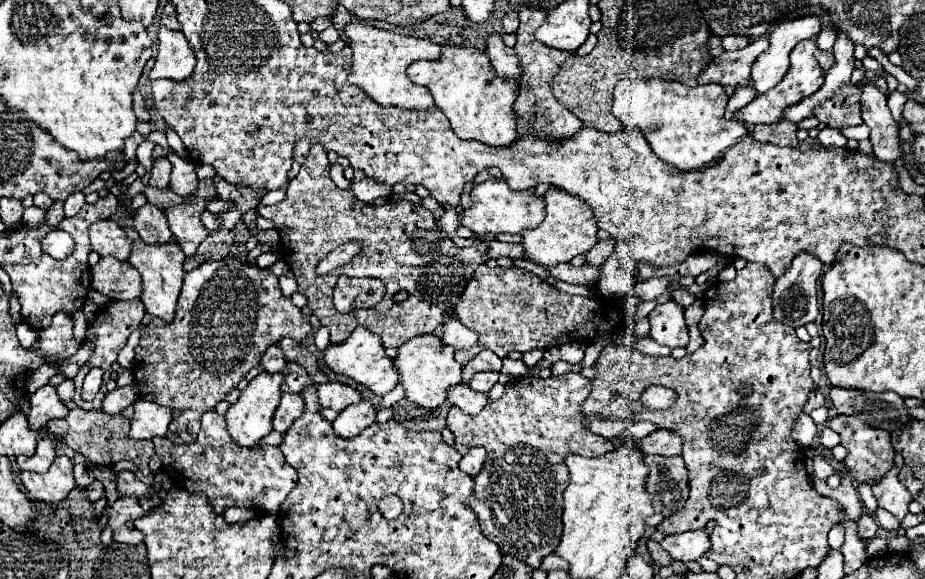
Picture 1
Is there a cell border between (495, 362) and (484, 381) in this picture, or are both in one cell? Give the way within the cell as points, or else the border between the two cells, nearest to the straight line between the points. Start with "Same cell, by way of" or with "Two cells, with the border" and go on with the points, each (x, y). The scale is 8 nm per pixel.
Two cells, with the border (467, 385), (471, 381), (471, 378), (475, 374), (478, 374), (479, 372), (491, 371), (499, 373)

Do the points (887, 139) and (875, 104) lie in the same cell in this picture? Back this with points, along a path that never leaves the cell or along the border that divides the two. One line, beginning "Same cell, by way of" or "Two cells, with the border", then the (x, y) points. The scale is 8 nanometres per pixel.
Same cell, by way of (883, 122)

